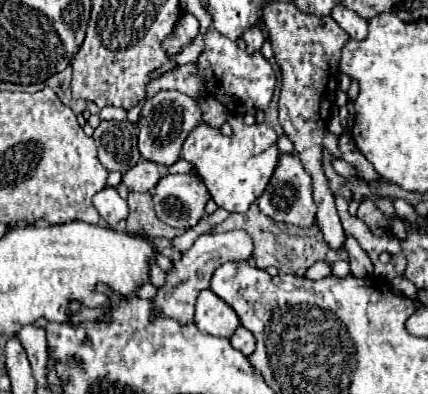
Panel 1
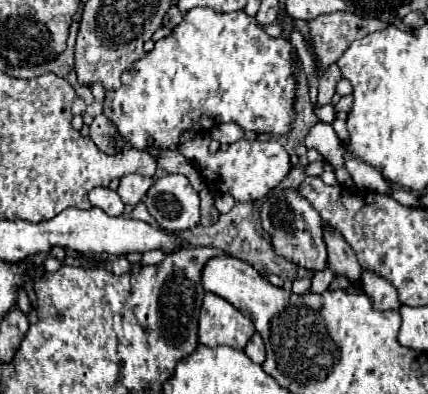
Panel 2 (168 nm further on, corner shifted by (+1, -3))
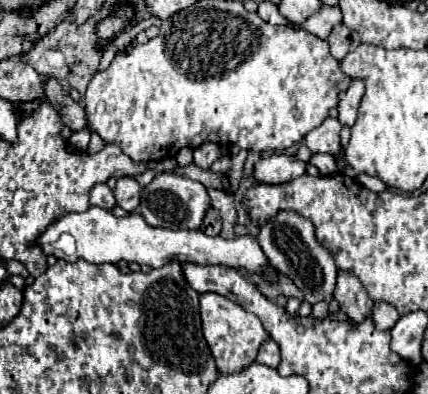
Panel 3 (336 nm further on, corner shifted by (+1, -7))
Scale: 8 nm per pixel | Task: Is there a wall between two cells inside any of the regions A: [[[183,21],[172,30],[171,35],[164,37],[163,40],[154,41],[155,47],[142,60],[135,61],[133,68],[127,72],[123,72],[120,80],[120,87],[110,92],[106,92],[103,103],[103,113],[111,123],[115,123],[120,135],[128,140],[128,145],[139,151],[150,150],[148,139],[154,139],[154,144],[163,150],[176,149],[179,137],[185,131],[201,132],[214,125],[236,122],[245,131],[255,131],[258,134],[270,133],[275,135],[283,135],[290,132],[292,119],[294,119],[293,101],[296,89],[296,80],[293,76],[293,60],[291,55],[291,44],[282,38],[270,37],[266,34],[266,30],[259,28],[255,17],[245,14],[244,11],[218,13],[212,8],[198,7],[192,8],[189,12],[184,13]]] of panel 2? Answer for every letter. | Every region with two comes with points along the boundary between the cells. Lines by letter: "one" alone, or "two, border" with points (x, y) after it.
A: one

